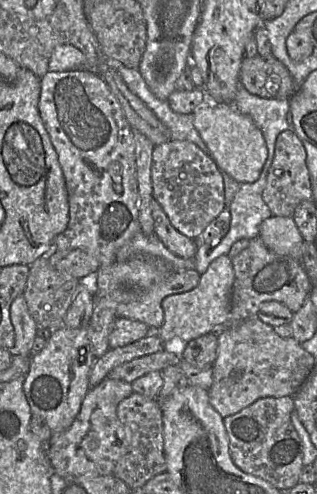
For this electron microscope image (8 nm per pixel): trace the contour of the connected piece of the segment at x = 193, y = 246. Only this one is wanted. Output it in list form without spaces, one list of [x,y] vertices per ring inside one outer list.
[[[152,201],[152,217],[154,220],[154,234],[176,256],[194,259],[198,243],[179,232],[170,222],[161,205]]]

